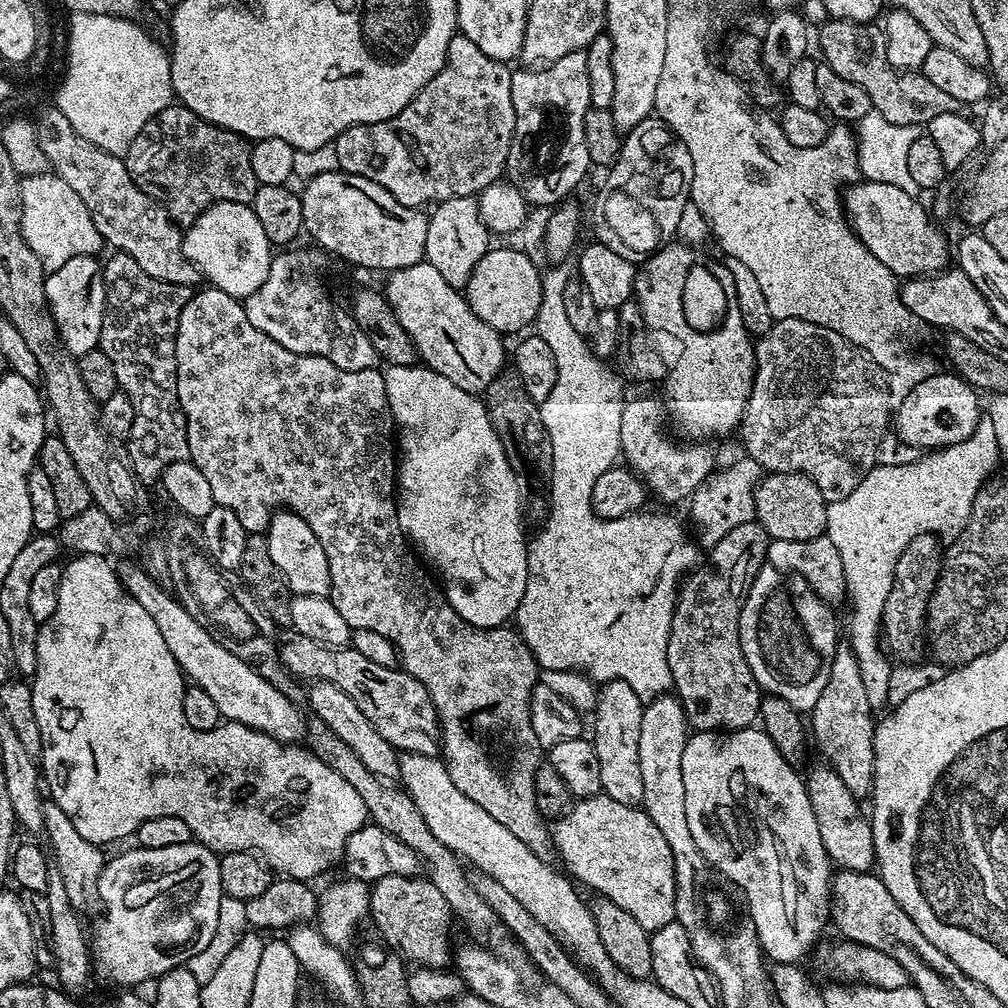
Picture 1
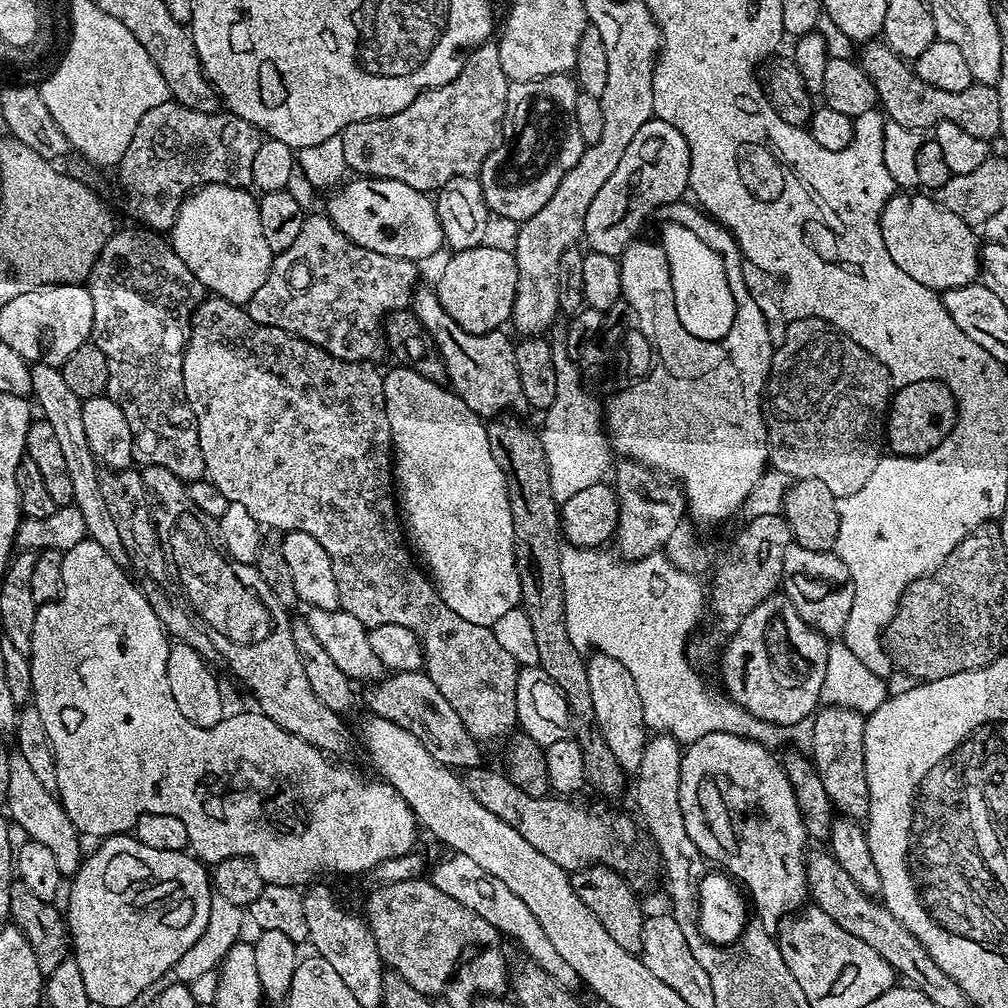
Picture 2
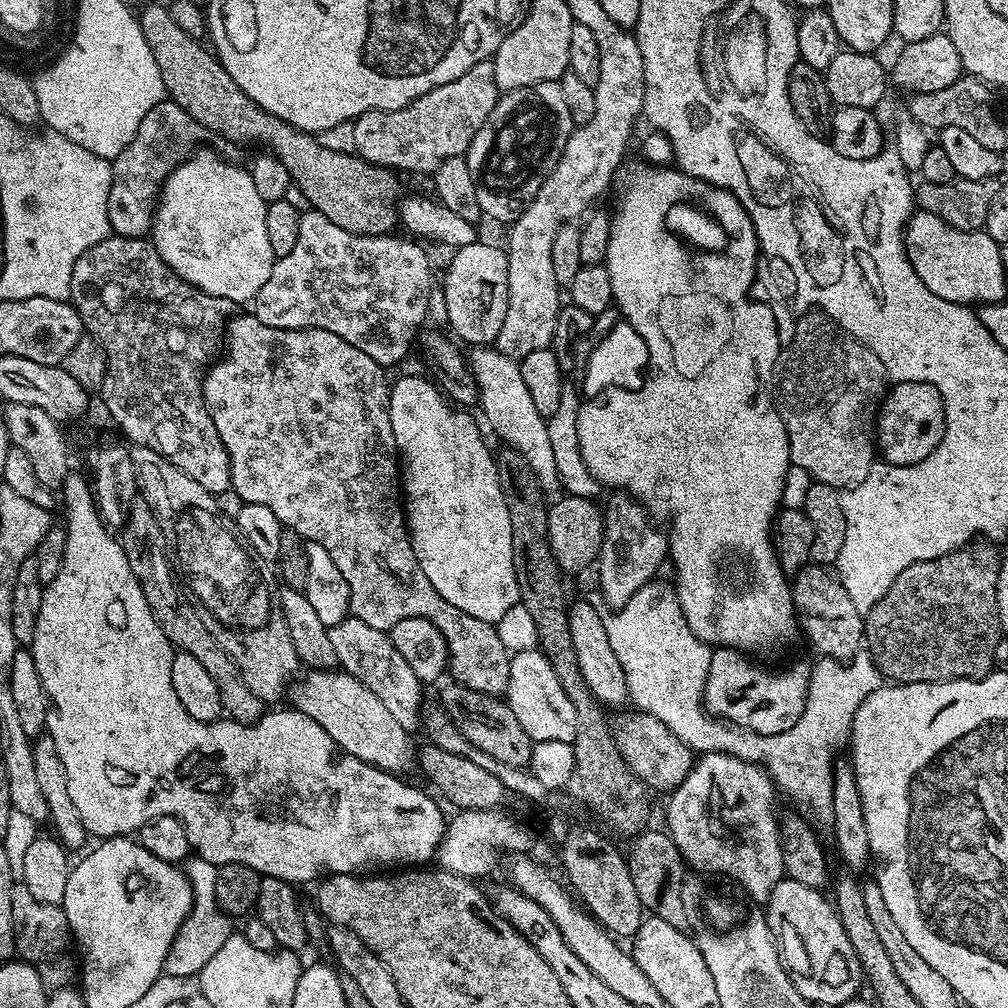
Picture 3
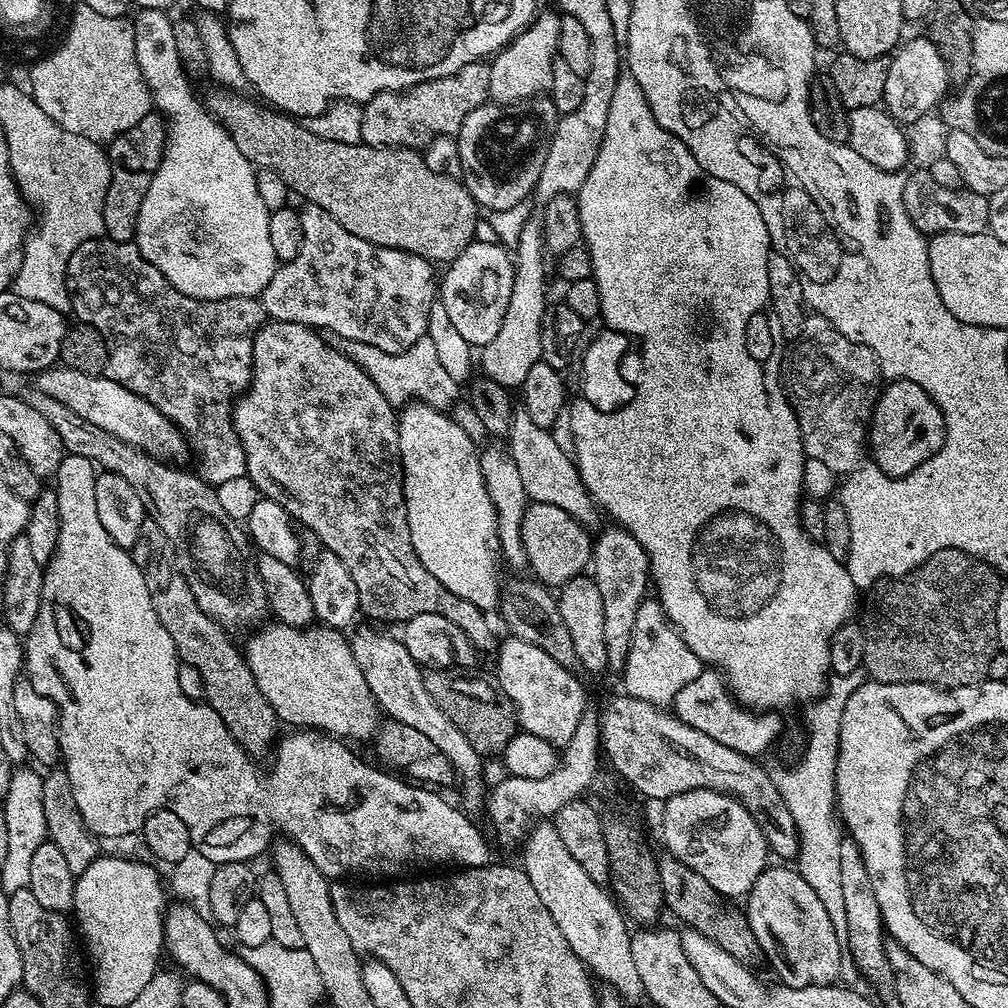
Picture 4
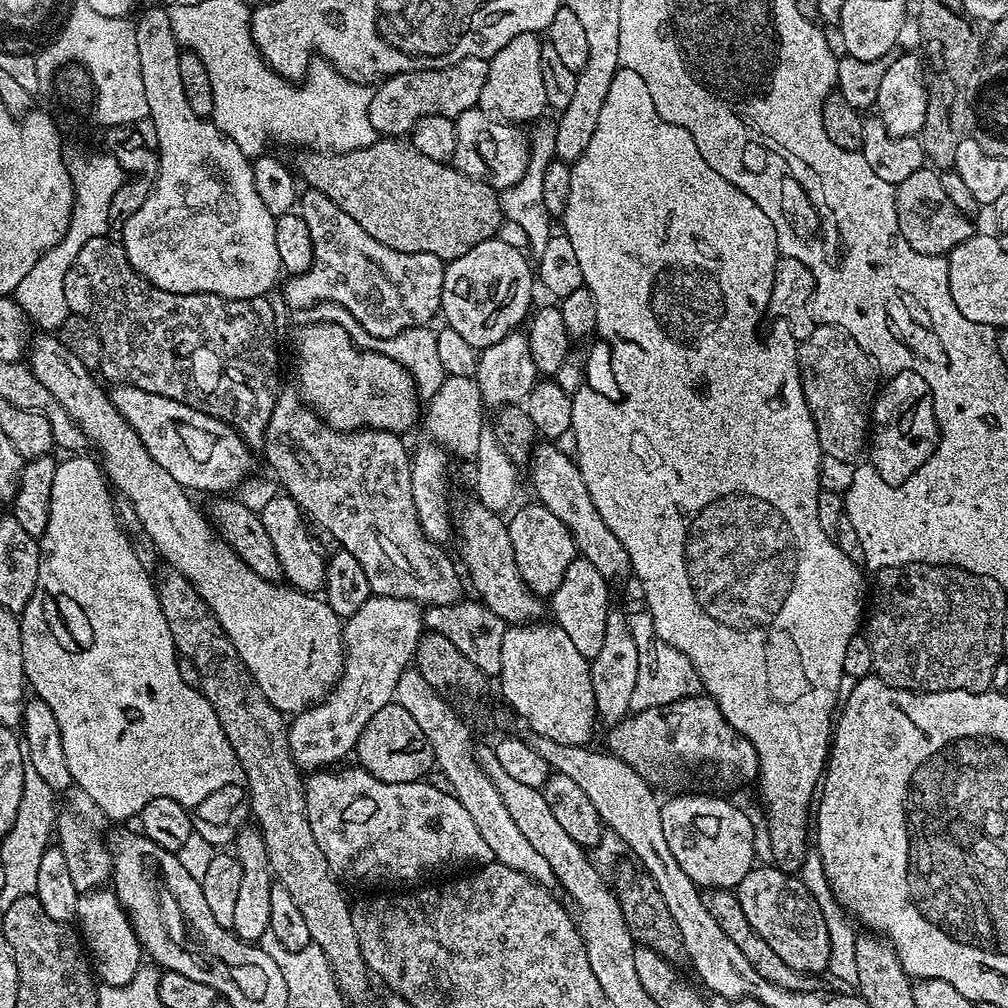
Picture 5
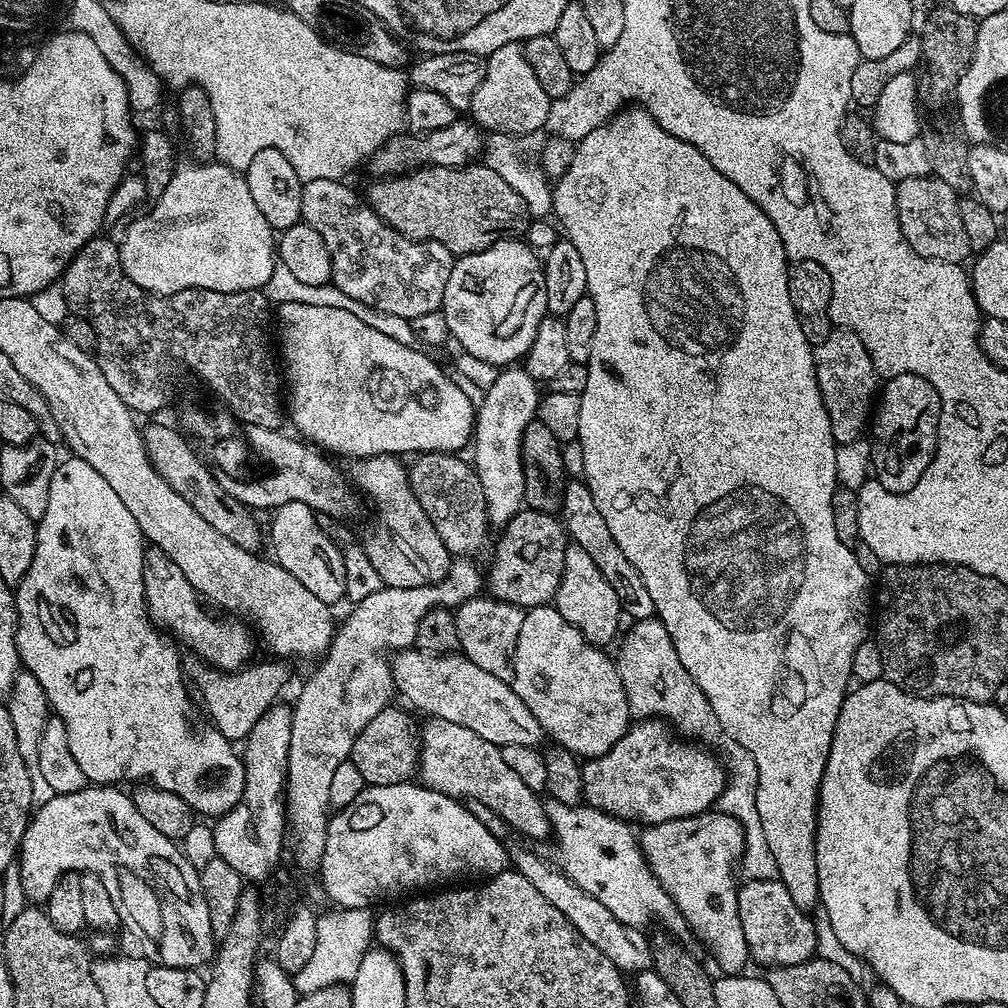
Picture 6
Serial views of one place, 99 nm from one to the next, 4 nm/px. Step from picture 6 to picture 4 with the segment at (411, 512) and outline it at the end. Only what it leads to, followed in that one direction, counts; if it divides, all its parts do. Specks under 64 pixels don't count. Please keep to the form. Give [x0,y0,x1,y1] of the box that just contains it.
[232,320,498,653]

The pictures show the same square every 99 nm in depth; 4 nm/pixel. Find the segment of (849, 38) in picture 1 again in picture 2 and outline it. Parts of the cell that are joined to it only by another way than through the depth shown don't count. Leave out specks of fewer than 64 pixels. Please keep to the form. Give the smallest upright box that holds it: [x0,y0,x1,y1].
[858,38,1002,142]

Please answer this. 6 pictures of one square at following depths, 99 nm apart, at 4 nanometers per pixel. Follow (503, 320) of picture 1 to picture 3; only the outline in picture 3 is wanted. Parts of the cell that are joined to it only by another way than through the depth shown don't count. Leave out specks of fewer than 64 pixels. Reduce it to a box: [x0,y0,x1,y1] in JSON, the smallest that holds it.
[442,242,508,346]

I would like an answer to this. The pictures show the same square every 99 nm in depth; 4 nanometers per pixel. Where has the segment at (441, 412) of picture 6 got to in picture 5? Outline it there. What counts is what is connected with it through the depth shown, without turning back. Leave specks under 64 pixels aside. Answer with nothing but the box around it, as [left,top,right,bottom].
[296,322,418,434]

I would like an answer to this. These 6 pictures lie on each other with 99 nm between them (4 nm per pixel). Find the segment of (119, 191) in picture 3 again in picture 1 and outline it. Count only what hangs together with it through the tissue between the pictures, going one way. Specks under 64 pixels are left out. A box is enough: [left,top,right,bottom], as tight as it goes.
[123,102,258,226]

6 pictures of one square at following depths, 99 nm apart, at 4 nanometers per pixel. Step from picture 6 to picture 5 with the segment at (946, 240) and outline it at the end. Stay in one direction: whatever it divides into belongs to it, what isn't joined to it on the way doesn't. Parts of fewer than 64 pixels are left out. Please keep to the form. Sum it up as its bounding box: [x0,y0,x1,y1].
[895,166,974,257]

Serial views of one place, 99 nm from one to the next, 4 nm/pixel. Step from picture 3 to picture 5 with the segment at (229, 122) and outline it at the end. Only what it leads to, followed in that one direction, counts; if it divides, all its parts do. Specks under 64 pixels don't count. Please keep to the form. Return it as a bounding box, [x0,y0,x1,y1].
[298,138,502,262]

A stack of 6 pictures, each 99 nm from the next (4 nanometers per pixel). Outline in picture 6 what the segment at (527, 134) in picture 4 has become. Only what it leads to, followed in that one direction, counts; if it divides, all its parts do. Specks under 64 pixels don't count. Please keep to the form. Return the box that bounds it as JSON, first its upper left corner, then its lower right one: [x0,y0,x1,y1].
[366,118,484,178]

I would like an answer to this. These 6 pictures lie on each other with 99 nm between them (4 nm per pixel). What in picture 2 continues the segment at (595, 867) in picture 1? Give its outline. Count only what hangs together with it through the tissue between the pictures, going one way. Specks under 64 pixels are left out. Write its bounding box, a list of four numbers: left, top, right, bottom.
[466,766,658,890]

